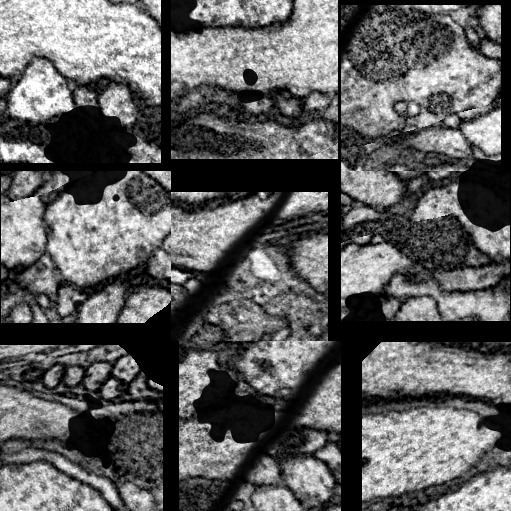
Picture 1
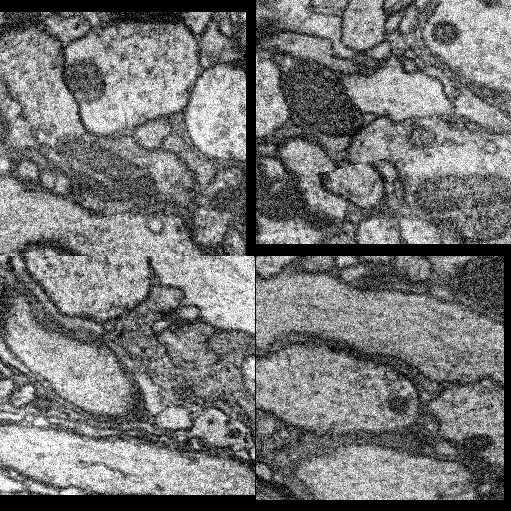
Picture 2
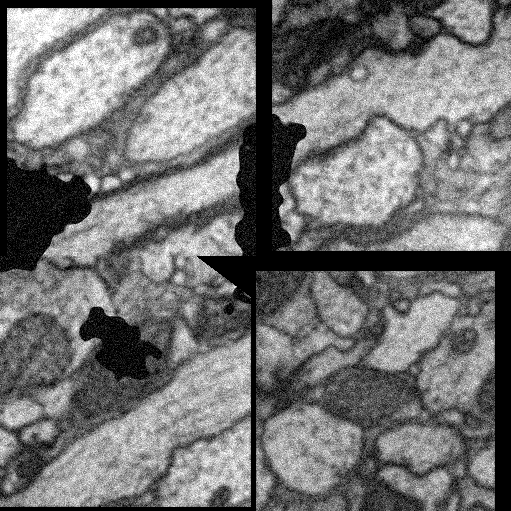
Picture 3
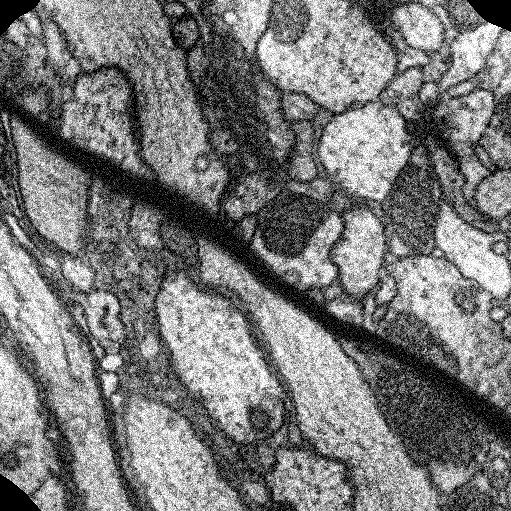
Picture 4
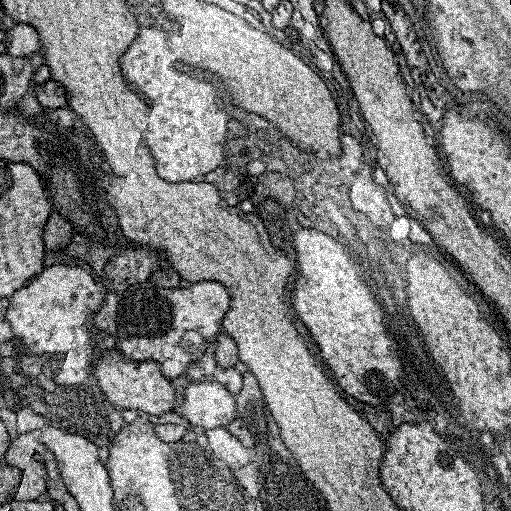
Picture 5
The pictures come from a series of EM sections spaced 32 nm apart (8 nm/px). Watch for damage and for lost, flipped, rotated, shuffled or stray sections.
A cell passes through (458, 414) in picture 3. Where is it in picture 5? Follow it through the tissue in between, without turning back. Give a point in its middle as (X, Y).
(171, 433)

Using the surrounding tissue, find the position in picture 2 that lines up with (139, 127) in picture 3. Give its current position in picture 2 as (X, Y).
(323, 456)

